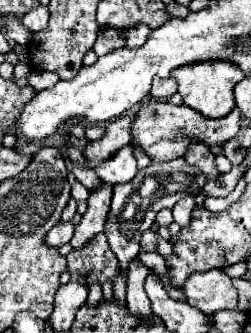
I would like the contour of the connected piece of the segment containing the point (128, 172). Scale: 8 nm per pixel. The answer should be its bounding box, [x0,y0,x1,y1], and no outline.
[93,145,137,185]

